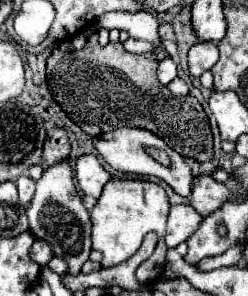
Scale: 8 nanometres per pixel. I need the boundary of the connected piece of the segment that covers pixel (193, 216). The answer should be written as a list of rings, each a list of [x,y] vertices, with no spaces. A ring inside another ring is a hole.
[[[190,204],[172,206],[166,228],[166,246],[176,248],[180,242],[186,242],[198,230],[200,222],[202,216]]]

